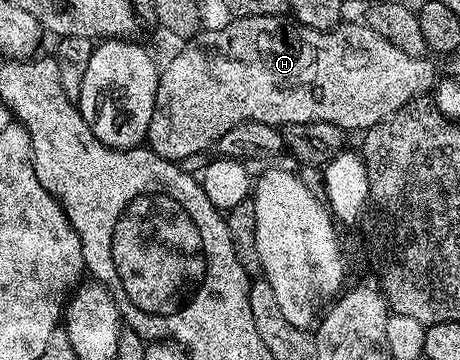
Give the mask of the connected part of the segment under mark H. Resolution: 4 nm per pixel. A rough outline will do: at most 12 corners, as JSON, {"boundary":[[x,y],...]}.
{"boundary":[[367,22],[197,32],[159,69],[147,147],[231,127],[373,128],[431,93]]}

